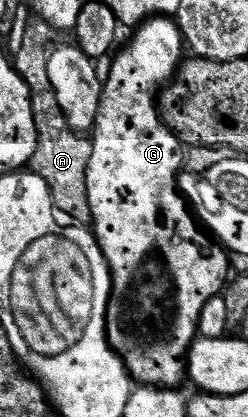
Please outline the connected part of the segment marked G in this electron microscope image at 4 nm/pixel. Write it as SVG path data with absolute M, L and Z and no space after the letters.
M152 18L138 25L134 32L135 41L110 61L111 73L108 76L106 73L103 80L103 97L93 129L87 171L91 224L111 271L107 341L127 367L132 381L152 388L178 389L179 383L185 380L187 353L199 336L201 310L205 310L209 298L226 289L232 275L232 257L218 239L210 240L195 225L186 202L175 189L175 179L183 164L183 156L179 153L181 141L160 116L155 95L175 79L175 73L184 63L182 31L174 19Z

